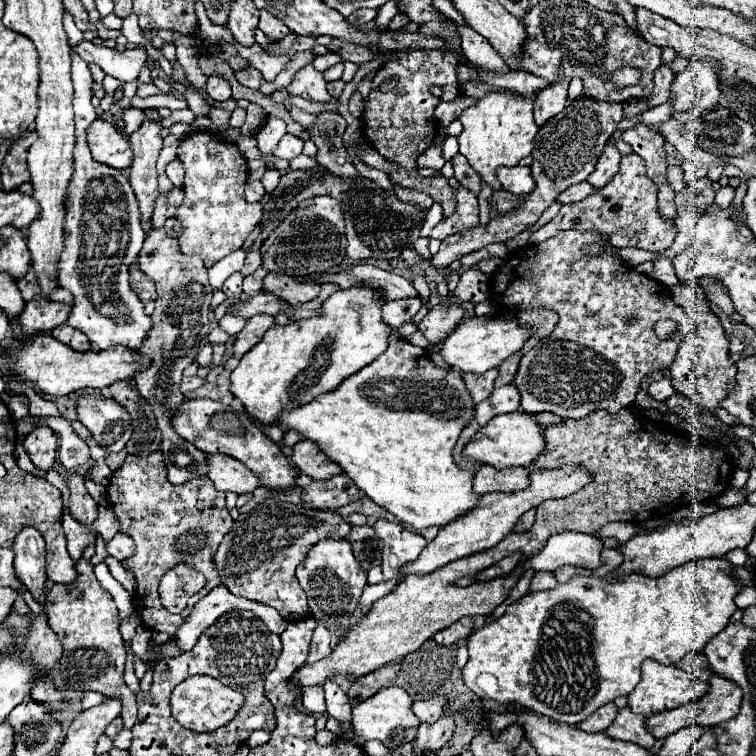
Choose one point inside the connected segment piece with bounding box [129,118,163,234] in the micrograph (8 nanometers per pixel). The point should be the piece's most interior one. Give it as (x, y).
(146, 142)

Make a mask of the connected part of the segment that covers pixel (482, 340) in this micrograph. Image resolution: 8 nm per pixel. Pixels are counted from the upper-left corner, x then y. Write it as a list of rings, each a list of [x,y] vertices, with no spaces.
[[[473,316],[463,320],[463,324],[443,342],[443,358],[453,370],[483,374],[497,368],[503,360],[519,352],[523,344],[533,336],[531,328],[519,326],[519,322],[509,322],[499,316]]]

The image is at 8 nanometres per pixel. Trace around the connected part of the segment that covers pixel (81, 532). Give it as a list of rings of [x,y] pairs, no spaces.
[[[69,510],[63,512],[63,530],[65,530],[65,536],[67,536],[67,550],[69,550],[69,556],[77,562],[81,558],[81,552],[87,544],[93,544],[95,542],[95,530],[91,526],[85,526],[85,524],[79,524],[71,514]]]

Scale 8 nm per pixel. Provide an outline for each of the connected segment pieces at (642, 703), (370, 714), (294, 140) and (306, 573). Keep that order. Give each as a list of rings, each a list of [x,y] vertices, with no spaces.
[[[645,660],[643,666],[641,666],[641,682],[635,686],[635,690],[627,696],[629,700],[629,708],[635,712],[635,714],[641,714],[641,716],[651,716],[655,712],[663,712],[663,710],[673,710],[673,708],[679,708],[695,698],[701,698],[707,694],[709,686],[705,682],[701,682],[697,676],[677,668],[677,666],[663,666],[655,660]]]
[[[389,686],[379,690],[375,696],[367,698],[365,702],[353,706],[353,714],[351,714],[351,722],[355,728],[357,738],[361,738],[363,742],[367,740],[379,740],[381,744],[385,744],[389,750],[397,750],[407,742],[415,740],[417,728],[419,728],[419,720],[411,710],[411,696],[399,688],[399,686]]]
[[[285,134],[281,138],[281,142],[277,144],[277,148],[273,150],[273,156],[277,158],[283,158],[283,160],[293,160],[295,156],[299,156],[303,150],[303,140],[297,138],[297,136],[291,136],[291,134]]]
[[[325,538],[319,544],[315,544],[307,552],[305,560],[299,564],[295,574],[297,574],[301,588],[307,594],[311,616],[317,622],[323,622],[327,626],[337,626],[339,618],[349,618],[357,610],[359,598],[361,598],[363,588],[367,584],[365,572],[357,564],[351,544],[345,538],[341,538],[341,540]]]

